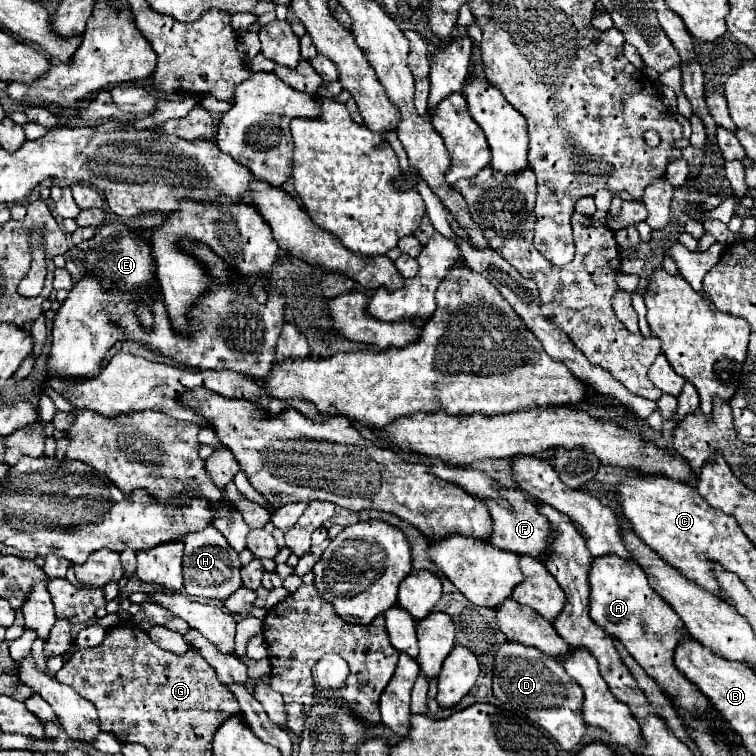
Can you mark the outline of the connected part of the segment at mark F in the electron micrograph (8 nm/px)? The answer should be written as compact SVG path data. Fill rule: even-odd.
M504 487L502 499L506 499L510 507L502 507L494 499L486 499L488 511L492 515L492 527L494 527L488 541L498 549L506 549L506 551L512 551L516 555L530 555L534 559L540 559L542 553L546 553L546 549L550 547L550 541L552 541L548 519L538 513L536 503L532 503L532 499L526 497L526 493L520 491L520 489Z

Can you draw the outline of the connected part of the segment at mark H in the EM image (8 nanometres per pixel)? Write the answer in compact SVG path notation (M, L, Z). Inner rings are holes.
M212 525L194 533L186 535L184 539L184 591L190 597L206 599L206 601L224 601L232 595L238 587L242 587L240 579L240 559L238 553L226 543L224 535L218 535L218 529Z

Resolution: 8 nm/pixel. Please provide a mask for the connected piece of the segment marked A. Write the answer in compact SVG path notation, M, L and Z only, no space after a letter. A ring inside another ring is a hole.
M618 555L596 557L588 571L588 581L592 621L626 647L636 663L664 689L678 709L694 711L694 715L714 715L716 709L710 701L698 693L698 687L694 687L688 679L682 679L674 667L674 643L678 643L678 635L682 635L684 627L682 621L672 615L672 609L664 605L666 601L662 601L662 597L648 585L642 567L638 567L636 561L622 559Z

